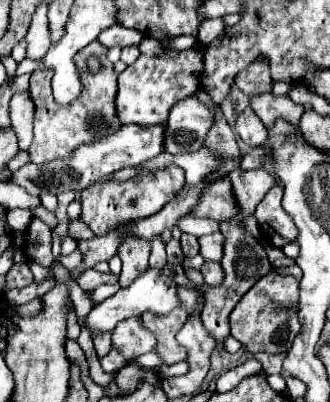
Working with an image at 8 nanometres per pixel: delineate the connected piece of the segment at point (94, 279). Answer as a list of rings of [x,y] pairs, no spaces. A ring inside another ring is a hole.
[[[89,269],[89,271],[81,273],[81,277],[77,279],[77,283],[81,285],[83,291],[93,291],[95,287],[99,287],[99,285],[103,285],[103,283],[113,285],[113,283],[117,283],[117,281],[119,281],[117,275],[113,275],[113,273],[99,273],[99,271],[95,271],[95,269]]]

